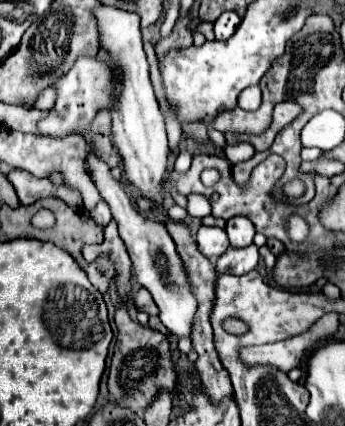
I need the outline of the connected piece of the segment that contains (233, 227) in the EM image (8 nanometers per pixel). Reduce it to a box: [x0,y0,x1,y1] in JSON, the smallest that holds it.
[225,217,255,247]

